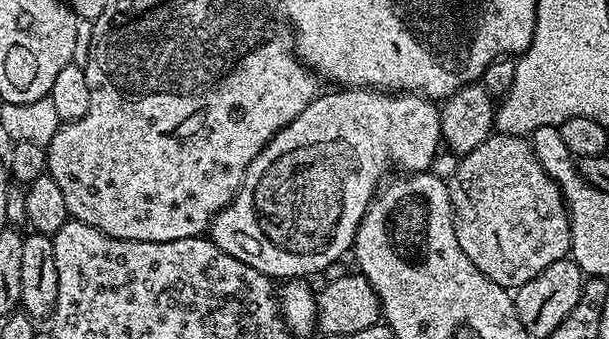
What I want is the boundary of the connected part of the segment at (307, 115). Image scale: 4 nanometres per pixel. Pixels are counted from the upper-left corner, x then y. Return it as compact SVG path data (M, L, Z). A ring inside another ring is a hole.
M373 89L330 90L334 91L315 97L304 109L304 113L300 113L300 117L296 117L284 129L277 131L268 141L268 145L264 145L264 149L260 149L260 153L256 153L252 165L248 165L248 169L244 173L244 181L240 185L240 189L234 194L234 200L220 214L215 215L208 228L208 237L217 247L224 249L224 253L236 257L236 261L244 261L244 265L252 265L252 269L269 275L274 281L279 281L278 279L294 281L299 277L310 277L306 275L314 275L317 271L332 266L345 251L347 254L354 246L354 238L364 213L370 208L371 201L378 194L380 184L387 178L386 171L392 170L393 167L399 167L397 170L402 173L430 171L433 168L434 158L438 155L438 147L440 148L440 144L443 142L439 104L427 99L425 95L391 93Z

